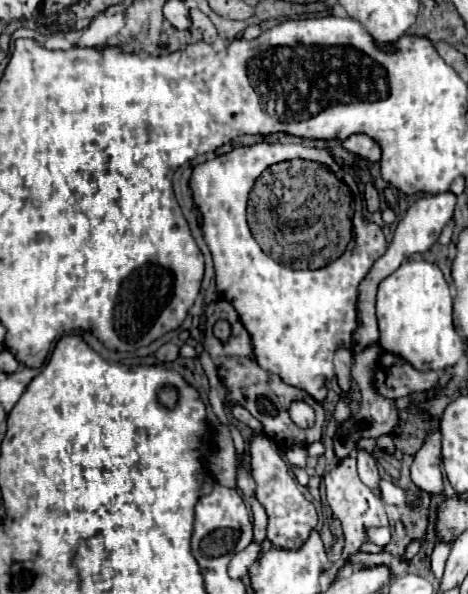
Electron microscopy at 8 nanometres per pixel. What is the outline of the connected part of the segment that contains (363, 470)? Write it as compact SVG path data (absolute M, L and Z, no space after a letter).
M359 450L357 452L357 466L359 466L359 476L363 480L363 484L367 488L371 488L371 492L375 496L381 496L381 490L379 490L379 470L375 466L375 460L371 458L371 454L367 454L365 450Z

